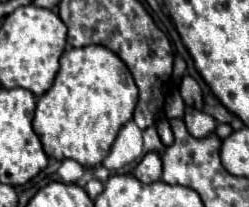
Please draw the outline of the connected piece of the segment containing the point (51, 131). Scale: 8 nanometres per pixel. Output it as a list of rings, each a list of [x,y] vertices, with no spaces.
[[[104,46],[68,48],[60,58],[60,70],[52,88],[40,96],[34,112],[34,132],[44,152],[56,160],[76,160],[84,168],[102,164],[120,128],[132,120],[138,88],[126,64]]]

